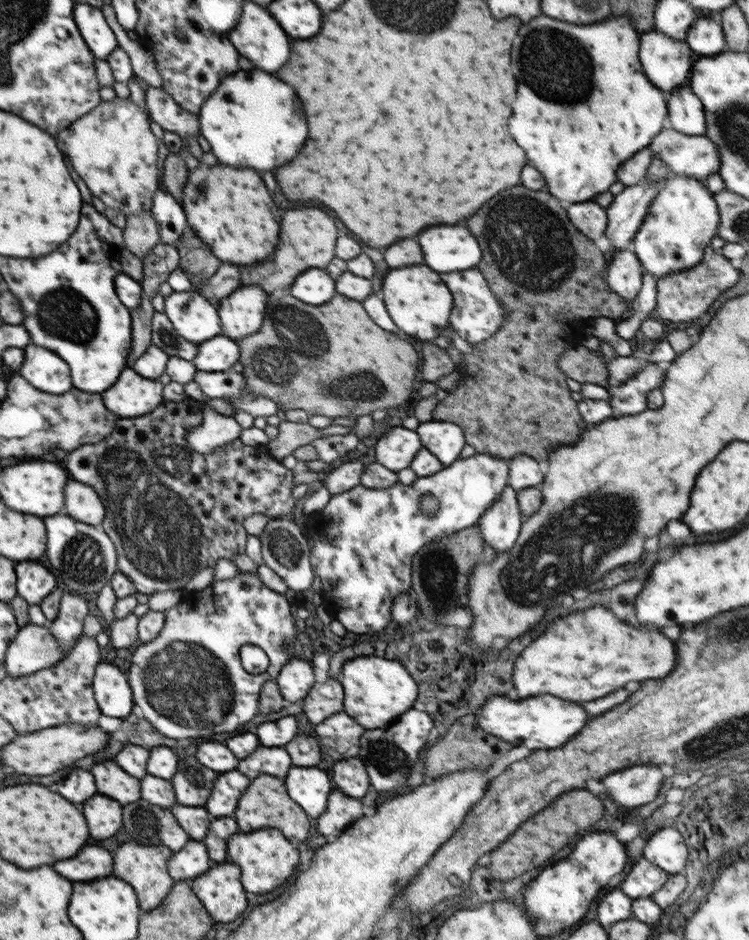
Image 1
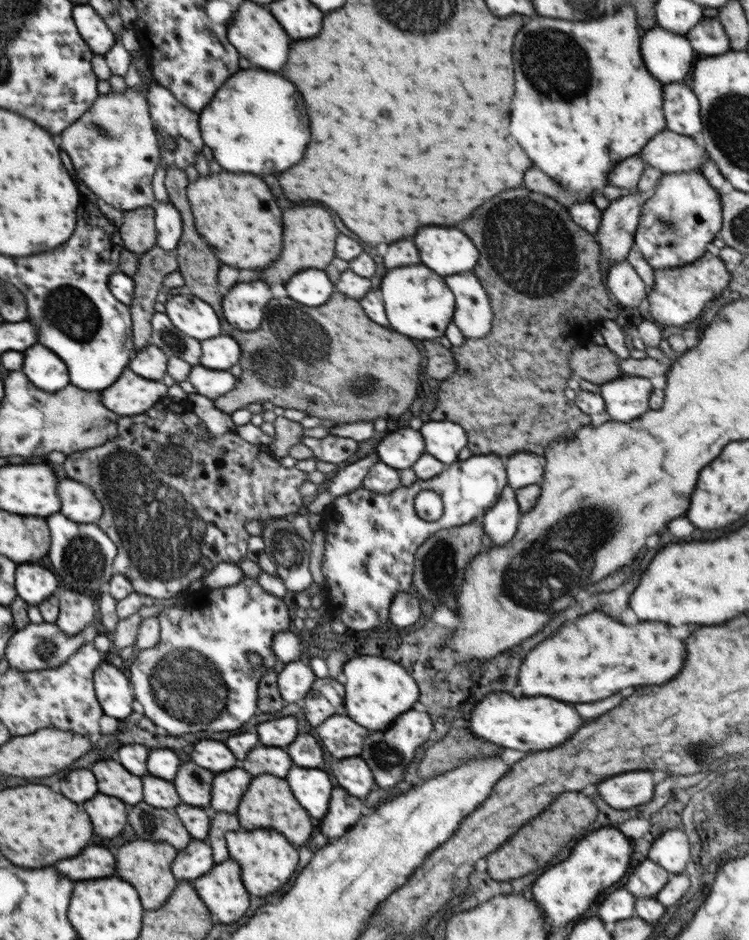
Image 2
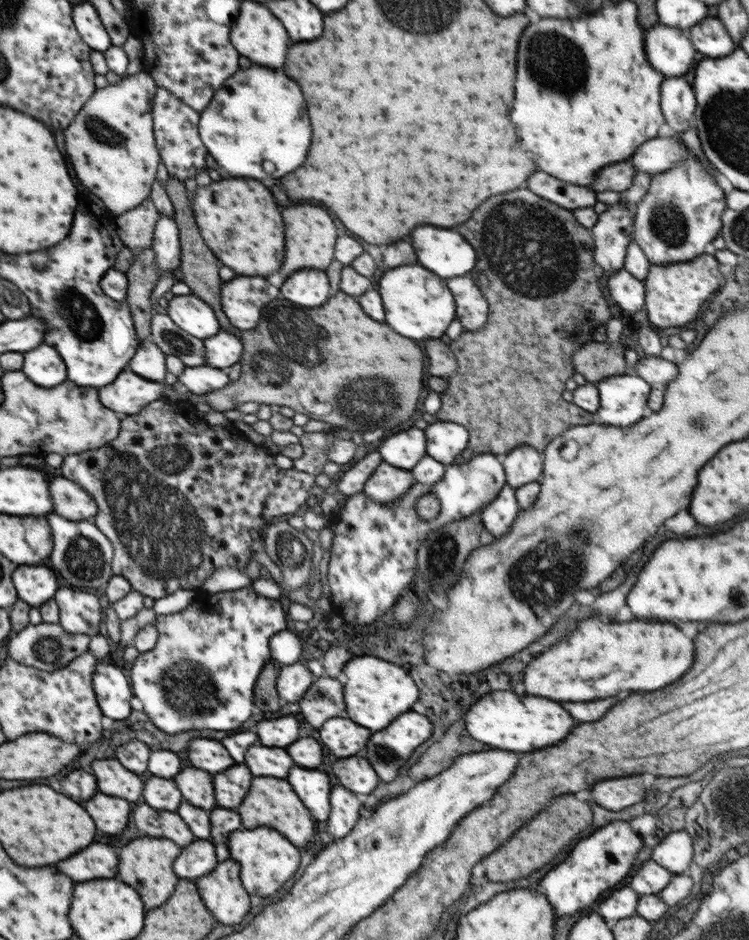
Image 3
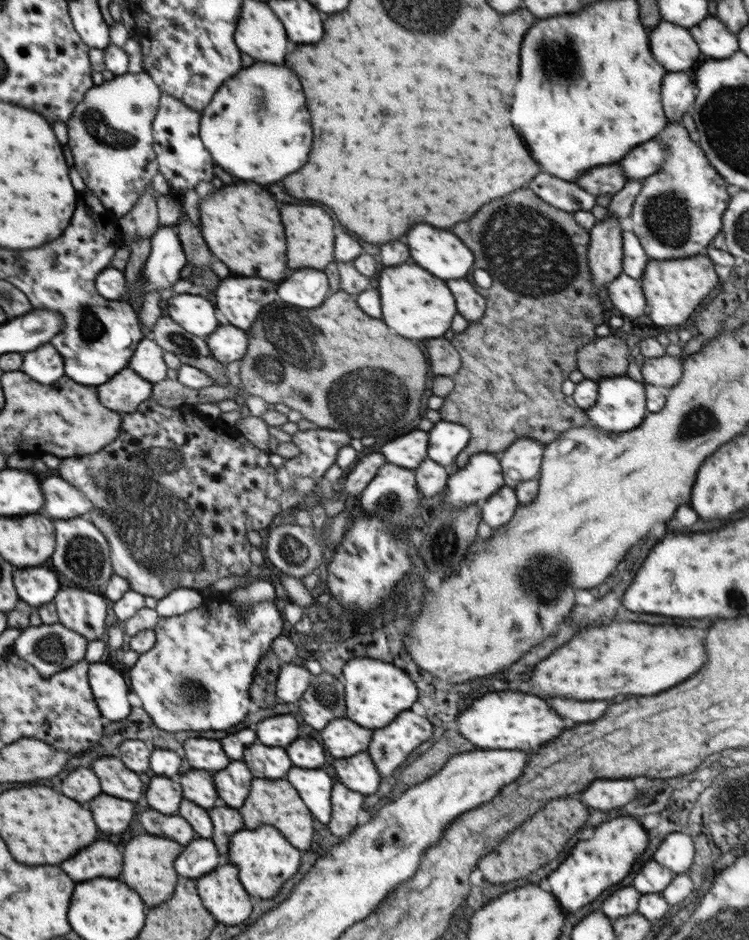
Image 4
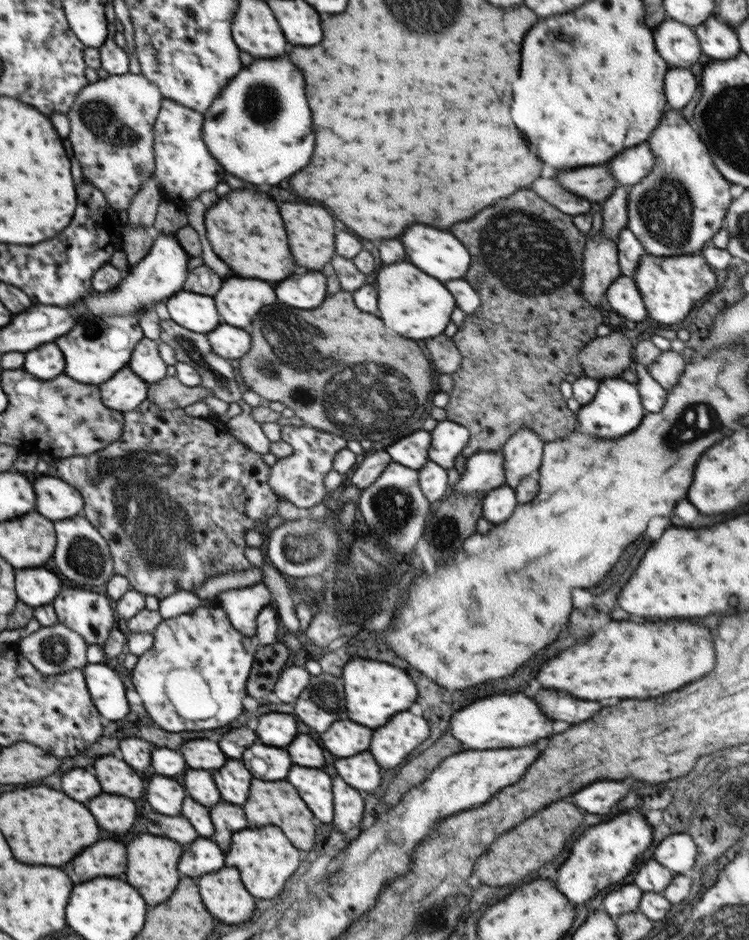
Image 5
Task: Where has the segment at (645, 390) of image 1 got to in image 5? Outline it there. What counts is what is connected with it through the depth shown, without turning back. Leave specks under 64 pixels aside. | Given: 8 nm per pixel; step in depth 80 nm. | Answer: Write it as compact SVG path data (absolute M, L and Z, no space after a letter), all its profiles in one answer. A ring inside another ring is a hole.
M606 377L600 380L596 396L591 401L576 412L578 419L576 430L596 438L620 438L632 432L647 413L642 407L638 389L622 378Z

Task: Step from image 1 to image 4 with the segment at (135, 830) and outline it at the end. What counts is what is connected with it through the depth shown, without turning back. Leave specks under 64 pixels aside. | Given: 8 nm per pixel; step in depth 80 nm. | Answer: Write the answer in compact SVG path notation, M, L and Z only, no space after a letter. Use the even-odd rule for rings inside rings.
M146 810L140 814L140 824L144 826L144 830L148 834L154 834L154 836L164 836L179 842L185 847L190 840L198 838L195 830L192 830L192 826L178 814L178 816L166 816L166 814L160 814L156 810Z

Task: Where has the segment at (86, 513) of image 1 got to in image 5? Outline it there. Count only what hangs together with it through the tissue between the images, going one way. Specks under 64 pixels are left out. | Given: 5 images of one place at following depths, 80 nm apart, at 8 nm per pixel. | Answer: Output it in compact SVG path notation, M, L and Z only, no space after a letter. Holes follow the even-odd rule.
M42 476L32 482L36 490L36 510L50 520L72 519L84 508L84 498L60 478Z

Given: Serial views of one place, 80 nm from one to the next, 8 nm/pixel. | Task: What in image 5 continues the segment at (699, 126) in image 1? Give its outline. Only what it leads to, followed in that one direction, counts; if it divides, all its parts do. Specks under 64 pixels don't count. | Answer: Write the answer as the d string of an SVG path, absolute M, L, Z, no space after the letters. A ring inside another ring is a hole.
M670 68L665 76L666 111L682 111L694 96L696 88L698 88L698 83L690 68Z

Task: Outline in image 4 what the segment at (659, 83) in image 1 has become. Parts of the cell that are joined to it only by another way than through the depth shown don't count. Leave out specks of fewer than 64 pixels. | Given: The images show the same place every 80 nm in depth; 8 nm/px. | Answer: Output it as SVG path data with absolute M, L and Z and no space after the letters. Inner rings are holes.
M662 20L658 23L658 26L649 29L649 39L650 50L654 54L654 58L664 66L668 73L687 71L701 61L698 60L701 50L687 28Z

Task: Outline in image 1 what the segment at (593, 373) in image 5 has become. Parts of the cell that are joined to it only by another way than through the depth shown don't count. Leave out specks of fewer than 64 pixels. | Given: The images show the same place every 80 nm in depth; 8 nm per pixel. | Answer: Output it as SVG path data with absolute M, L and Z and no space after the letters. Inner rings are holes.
M575 345L563 352L557 365L568 379L604 387L609 377L609 361L600 351L589 351L587 347Z

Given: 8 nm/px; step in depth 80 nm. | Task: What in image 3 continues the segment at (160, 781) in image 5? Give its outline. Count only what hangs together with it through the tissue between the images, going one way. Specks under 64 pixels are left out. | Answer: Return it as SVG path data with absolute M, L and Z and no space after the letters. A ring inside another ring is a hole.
M148 778L148 782L144 784L144 800L148 806L156 808L156 810L168 810L168 812L174 812L180 802L182 802L182 796L180 796L180 790L176 786L174 780L162 780L162 778Z

